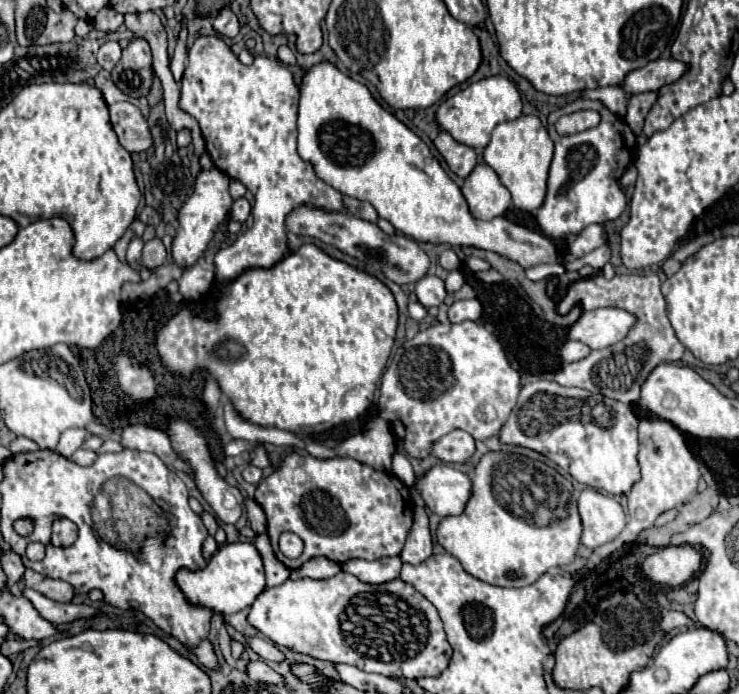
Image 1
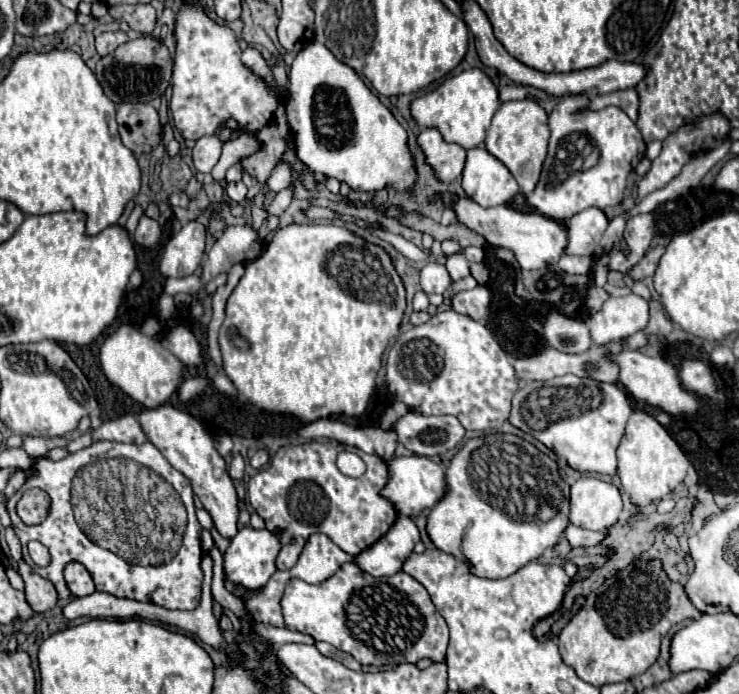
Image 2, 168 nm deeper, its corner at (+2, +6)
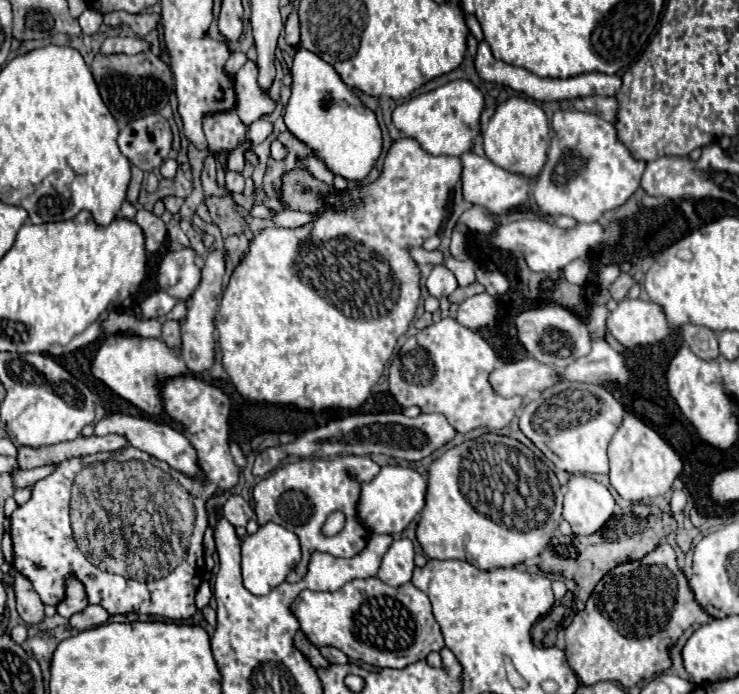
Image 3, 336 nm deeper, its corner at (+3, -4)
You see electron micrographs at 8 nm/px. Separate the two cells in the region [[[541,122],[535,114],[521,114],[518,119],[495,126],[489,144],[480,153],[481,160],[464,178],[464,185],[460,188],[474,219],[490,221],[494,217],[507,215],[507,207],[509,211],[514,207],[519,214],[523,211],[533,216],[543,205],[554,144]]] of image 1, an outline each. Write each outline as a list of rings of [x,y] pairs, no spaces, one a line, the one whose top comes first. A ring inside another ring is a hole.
[[[521,114],[521,117],[505,121],[495,126],[491,133],[489,144],[480,153],[480,159],[499,176],[501,184],[511,194],[511,207],[518,209],[517,213],[535,215],[543,205],[547,194],[547,181],[550,165],[554,157],[554,144],[547,129],[535,114]]]
[[[479,160],[478,165],[464,180],[460,189],[474,219],[490,221],[494,217],[507,215],[507,207],[510,211],[511,194],[489,165]]]

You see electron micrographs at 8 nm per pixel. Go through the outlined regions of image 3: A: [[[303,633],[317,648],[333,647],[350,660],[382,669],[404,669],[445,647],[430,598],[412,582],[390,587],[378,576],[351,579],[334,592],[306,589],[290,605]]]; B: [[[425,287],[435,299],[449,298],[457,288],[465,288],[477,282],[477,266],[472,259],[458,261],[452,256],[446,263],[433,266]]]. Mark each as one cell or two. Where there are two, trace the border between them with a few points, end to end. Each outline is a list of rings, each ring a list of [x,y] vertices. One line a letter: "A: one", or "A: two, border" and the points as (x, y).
A: one
B: two, border (443, 263), (453, 275), (459, 287)

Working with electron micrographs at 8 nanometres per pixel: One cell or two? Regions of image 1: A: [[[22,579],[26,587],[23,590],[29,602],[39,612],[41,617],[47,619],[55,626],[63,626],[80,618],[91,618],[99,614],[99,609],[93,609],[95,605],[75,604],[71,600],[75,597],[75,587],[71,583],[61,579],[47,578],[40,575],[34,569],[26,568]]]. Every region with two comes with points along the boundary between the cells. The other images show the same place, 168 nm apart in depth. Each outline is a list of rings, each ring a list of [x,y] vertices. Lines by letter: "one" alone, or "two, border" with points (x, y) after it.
A: two, border (31, 589), (58, 602), (70, 602)

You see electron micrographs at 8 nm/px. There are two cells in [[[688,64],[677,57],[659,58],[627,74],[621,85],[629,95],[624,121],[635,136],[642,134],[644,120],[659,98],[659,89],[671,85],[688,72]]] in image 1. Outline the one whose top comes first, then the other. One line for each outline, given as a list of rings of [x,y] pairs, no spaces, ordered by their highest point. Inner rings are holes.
[[[675,56],[651,60],[645,67],[627,74],[621,87],[629,96],[651,91],[659,92],[664,85],[671,85],[686,75],[688,68],[687,63]]]
[[[656,91],[630,95],[627,105],[627,114],[624,115],[624,121],[629,125],[635,136],[642,134],[644,120],[650,114],[651,107],[657,102],[659,93]]]

